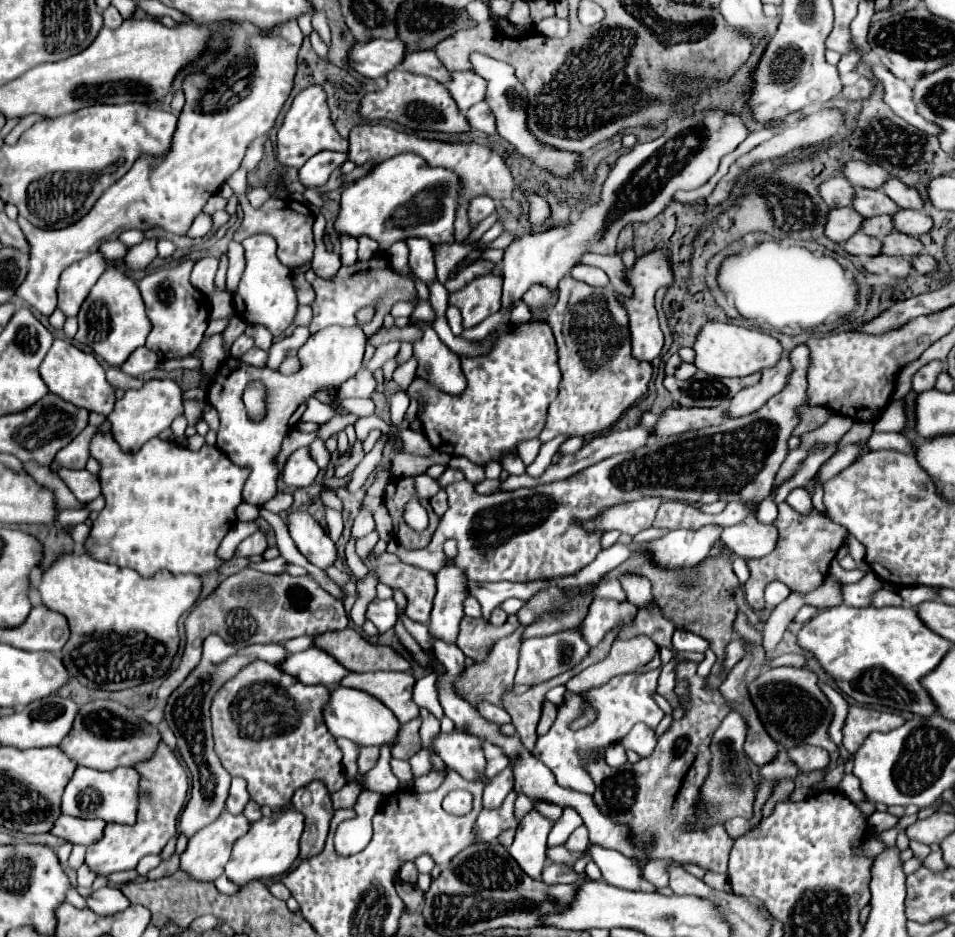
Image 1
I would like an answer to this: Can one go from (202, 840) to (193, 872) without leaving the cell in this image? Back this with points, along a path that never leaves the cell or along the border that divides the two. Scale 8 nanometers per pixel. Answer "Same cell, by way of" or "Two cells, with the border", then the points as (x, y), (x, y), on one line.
Same cell, by way of (199, 863)

